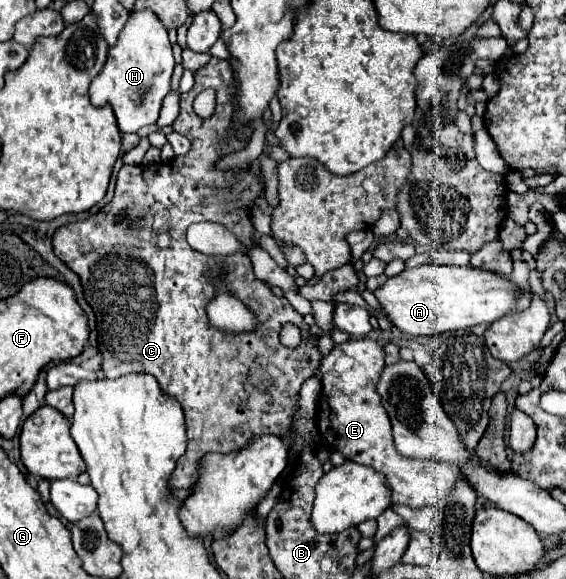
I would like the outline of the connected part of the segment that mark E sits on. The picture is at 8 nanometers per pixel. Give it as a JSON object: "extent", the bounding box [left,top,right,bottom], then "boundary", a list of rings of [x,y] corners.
{"extent":[318,338,456,508],"boundary":[[[354,338],[346,340],[342,344],[336,344],[332,352],[320,362],[322,370],[322,394],[320,394],[320,410],[318,410],[318,430],[326,438],[326,442],[340,450],[344,458],[372,466],[380,474],[388,478],[388,484],[392,486],[392,502],[394,504],[406,504],[412,508],[424,508],[434,506],[438,500],[450,494],[454,488],[456,474],[450,464],[442,464],[442,460],[410,460],[396,452],[394,438],[392,438],[392,426],[386,416],[386,410],[380,404],[380,396],[376,394],[374,386],[378,384],[378,376],[384,368],[384,350],[380,344],[376,344],[370,338]]]}

